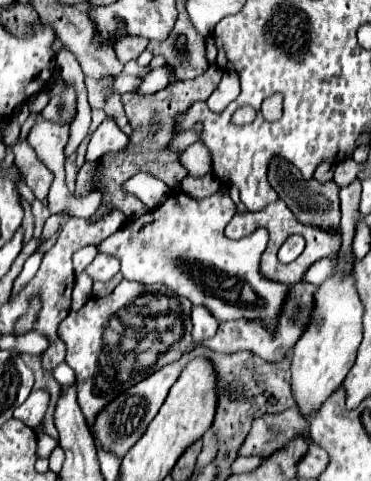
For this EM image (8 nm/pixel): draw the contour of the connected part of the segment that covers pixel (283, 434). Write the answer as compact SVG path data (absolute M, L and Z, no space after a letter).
M294 407L290 411L284 411L282 415L266 415L254 421L254 427L246 443L242 445L240 455L270 457L274 451L284 449L296 435L304 437L308 443L312 441L300 409Z

